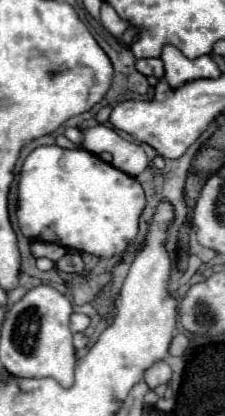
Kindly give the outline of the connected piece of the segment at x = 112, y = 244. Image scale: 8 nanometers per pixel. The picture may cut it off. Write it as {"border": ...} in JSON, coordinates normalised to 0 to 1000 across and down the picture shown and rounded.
{"border":[[[164,353],[102,392],[93,435],[84,435],[84,502],[76,531],[93,560],[129,579],[253,584],[298,599],[333,599],[351,608],[404,608],[431,618],[502,618],[538,613],[573,579],[618,560],[618,522],[644,502],[644,464],[627,440],[449,387],[431,373],[387,358],[280,358],[280,353]]]}

